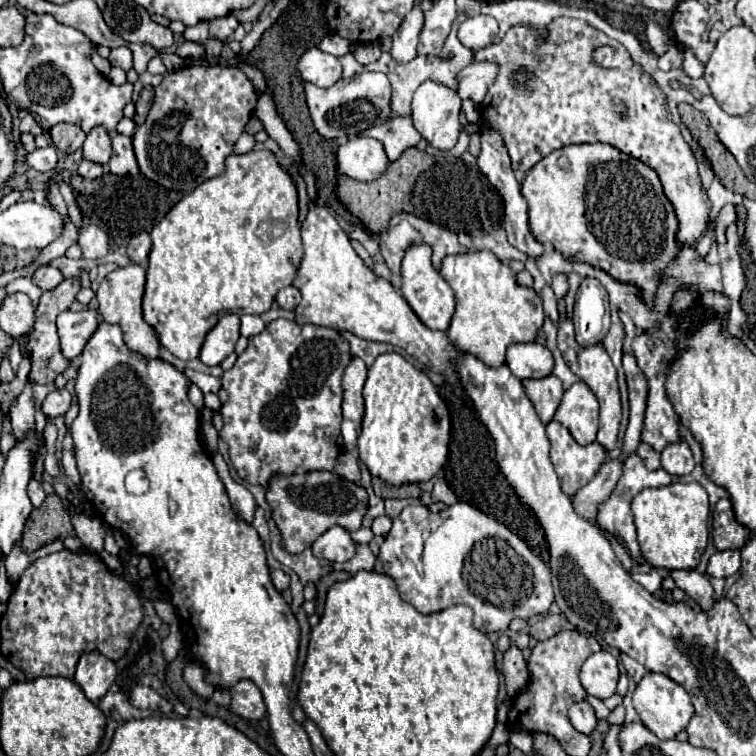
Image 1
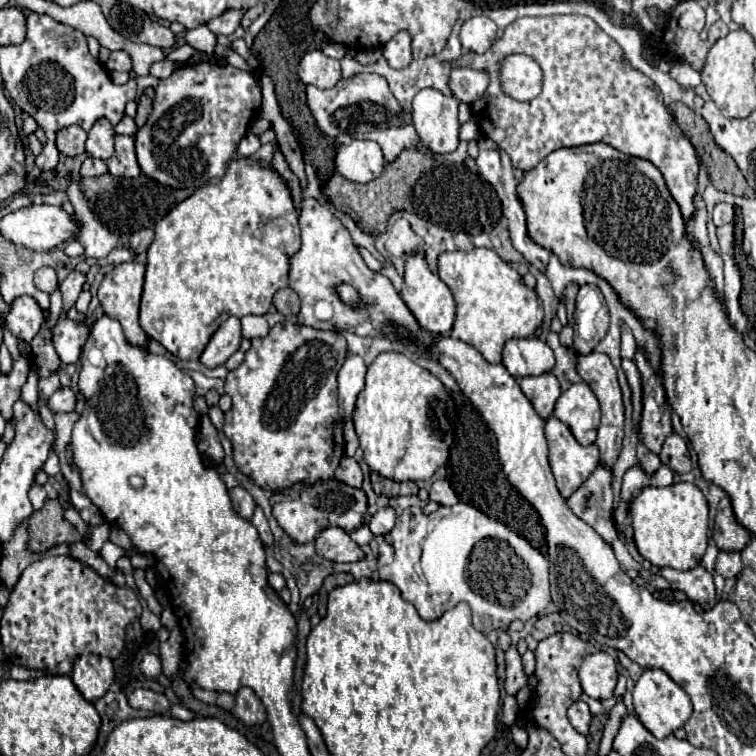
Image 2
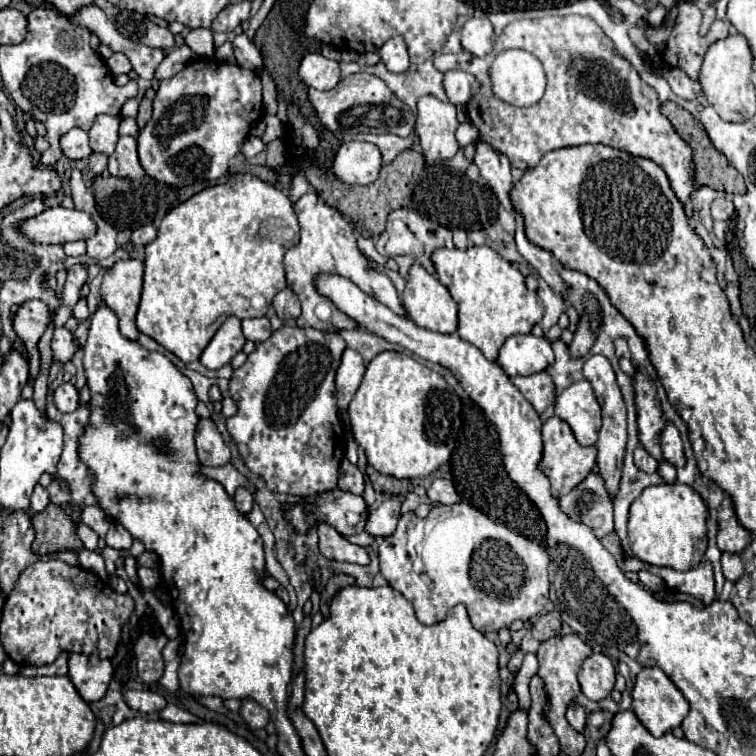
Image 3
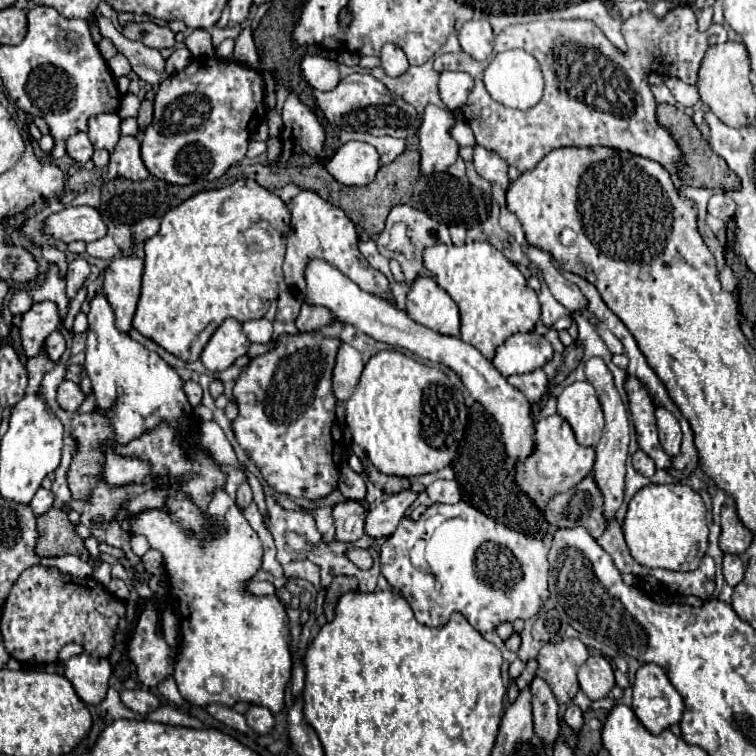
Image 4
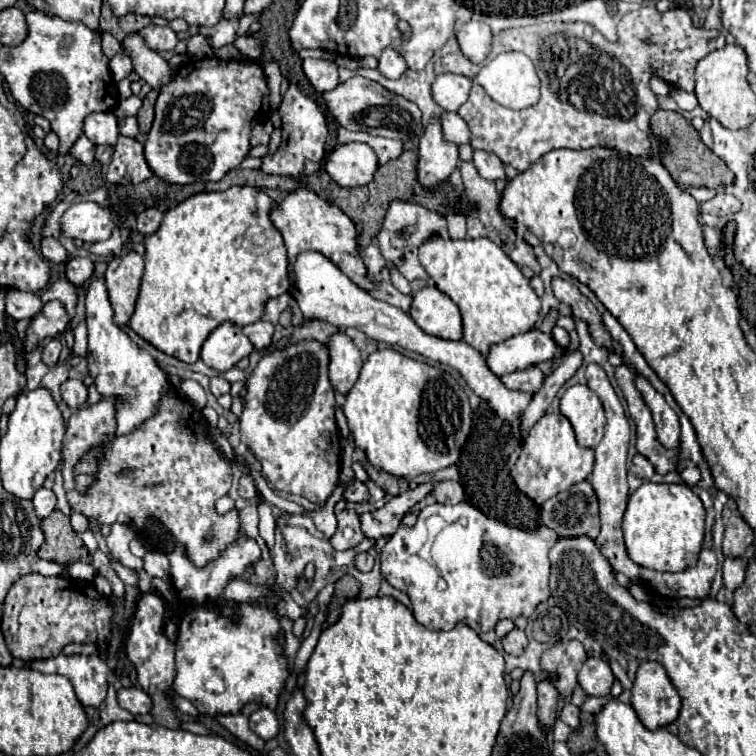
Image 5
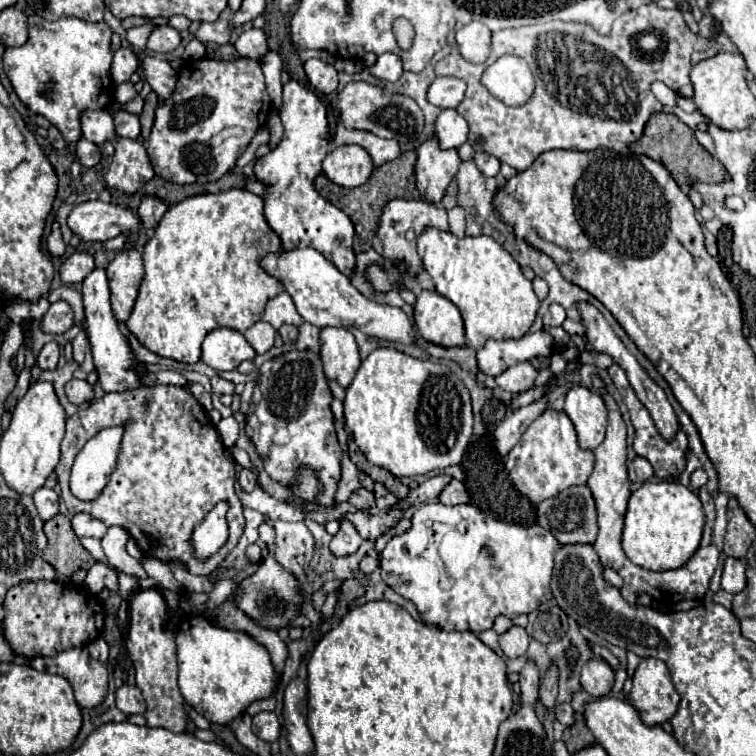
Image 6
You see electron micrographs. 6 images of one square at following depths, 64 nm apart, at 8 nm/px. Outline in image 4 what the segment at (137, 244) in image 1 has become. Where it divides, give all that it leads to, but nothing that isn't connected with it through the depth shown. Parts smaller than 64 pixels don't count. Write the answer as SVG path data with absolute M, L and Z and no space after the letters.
M148 216L148 218L144 218L144 220L140 220L140 222L136 224L136 228L134 228L134 238L136 238L138 242L146 242L148 238L152 238L152 236L158 232L158 228L160 228L160 220L158 220L156 216Z

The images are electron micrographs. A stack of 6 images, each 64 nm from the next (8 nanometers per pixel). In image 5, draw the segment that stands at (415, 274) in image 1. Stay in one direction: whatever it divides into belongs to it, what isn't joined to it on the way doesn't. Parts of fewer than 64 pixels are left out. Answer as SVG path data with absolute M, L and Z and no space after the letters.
M424 286L412 294L412 320L432 336L446 340L462 338L462 318L458 306L436 286Z

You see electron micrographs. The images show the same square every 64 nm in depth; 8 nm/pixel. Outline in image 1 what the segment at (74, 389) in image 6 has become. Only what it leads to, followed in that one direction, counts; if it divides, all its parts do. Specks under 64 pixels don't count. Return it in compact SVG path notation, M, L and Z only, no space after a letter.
M66 388L52 390L42 404L44 404L44 408L40 408L40 410L46 414L46 418L64 416L66 410L70 408L70 404L72 404L72 394Z

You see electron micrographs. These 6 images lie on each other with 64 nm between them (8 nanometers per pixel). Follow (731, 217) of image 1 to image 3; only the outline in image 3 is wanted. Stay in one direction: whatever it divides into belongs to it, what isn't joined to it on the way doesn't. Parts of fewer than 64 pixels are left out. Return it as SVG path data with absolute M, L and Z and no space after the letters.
M716 198L712 202L712 216L714 220L730 220L730 216L734 214L734 204L726 198Z

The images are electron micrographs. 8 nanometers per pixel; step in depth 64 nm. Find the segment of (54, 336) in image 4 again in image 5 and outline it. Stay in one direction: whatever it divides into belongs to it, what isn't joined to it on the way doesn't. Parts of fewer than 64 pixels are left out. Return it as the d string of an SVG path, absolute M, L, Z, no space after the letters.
M52 338L46 346L44 346L44 354L42 354L42 360L52 366L58 362L58 356L60 356L60 350L62 350L62 342L58 338Z

